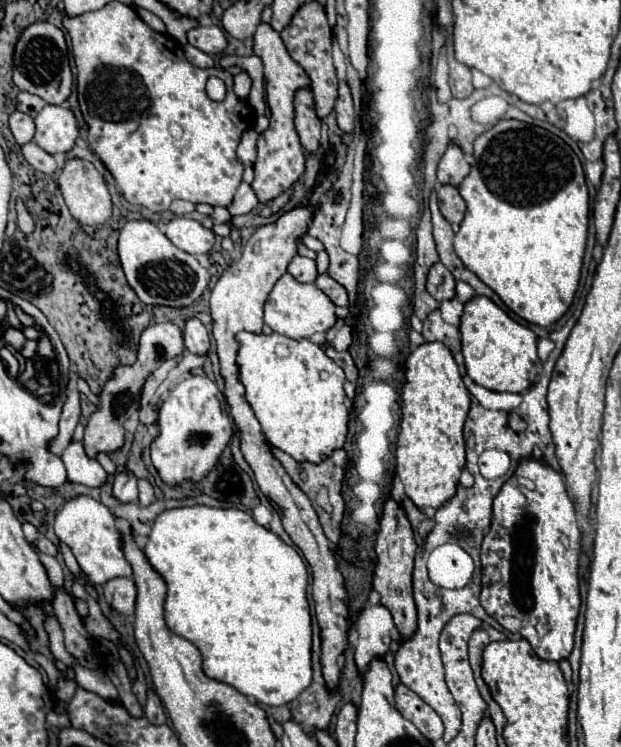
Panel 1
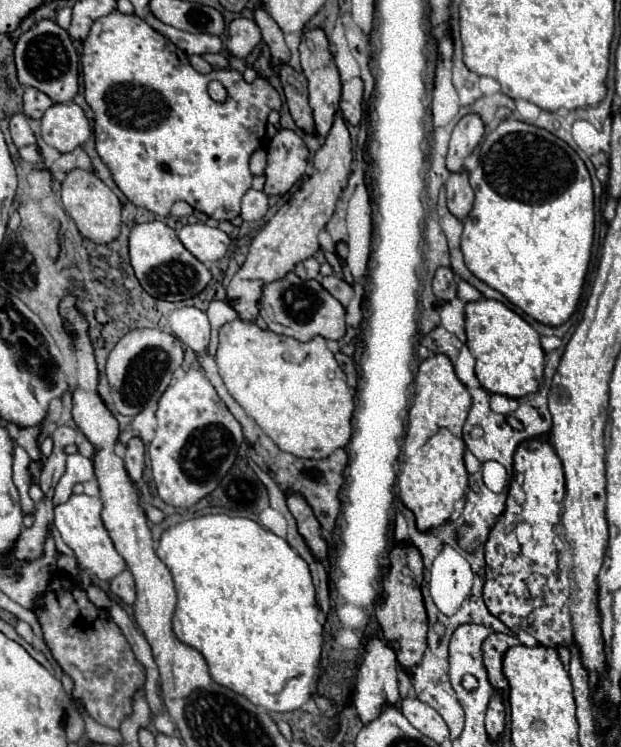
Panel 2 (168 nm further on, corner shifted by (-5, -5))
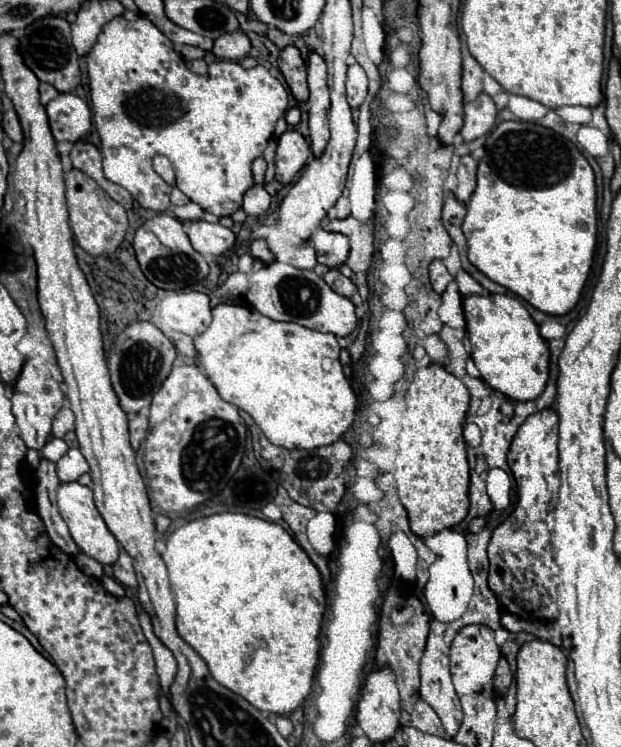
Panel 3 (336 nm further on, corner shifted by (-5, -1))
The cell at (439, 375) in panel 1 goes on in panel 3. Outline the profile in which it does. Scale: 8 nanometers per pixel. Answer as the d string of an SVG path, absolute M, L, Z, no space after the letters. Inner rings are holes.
M438 363L418 369L408 387L394 479L398 497L410 517L410 529L418 537L454 527L468 515L470 467L462 435L468 405L470 393L466 385Z

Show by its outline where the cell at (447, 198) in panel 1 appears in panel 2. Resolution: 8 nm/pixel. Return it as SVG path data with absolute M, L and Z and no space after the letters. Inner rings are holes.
M462 169L458 173L452 173L446 183L446 197L448 197L448 209L458 219L464 219L472 205L474 205L474 189L468 183L468 171Z

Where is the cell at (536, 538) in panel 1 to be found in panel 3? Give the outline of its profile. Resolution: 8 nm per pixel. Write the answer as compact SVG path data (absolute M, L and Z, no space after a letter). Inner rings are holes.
M552 409L538 411L530 415L518 429L518 433L512 439L510 453L508 453L508 465L512 469L516 491L518 491L518 503L514 505L512 513L492 531L492 539L488 543L488 557L490 557L490 577L488 587L494 595L510 597L514 601L512 607L508 607L510 613L520 615L524 605L530 603L532 611L530 619L534 621L546 621L546 623L558 623L560 609L556 603L556 585L558 585L558 573L560 567L554 561L554 549L552 549L552 535L554 535L554 511L558 503L558 417Z

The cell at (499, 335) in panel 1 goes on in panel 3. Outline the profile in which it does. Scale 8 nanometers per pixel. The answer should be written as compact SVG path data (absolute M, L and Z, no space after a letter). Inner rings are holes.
M468 295L464 297L464 315L466 331L472 343L470 357L474 359L482 381L512 401L536 399L544 391L544 385L548 381L548 347L526 307L510 295Z

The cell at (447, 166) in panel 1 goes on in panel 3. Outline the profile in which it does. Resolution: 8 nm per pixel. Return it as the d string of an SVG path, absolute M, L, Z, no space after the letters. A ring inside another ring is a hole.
M480 93L474 101L464 105L464 125L460 129L462 141L474 141L488 135L496 121L496 105L490 95Z

